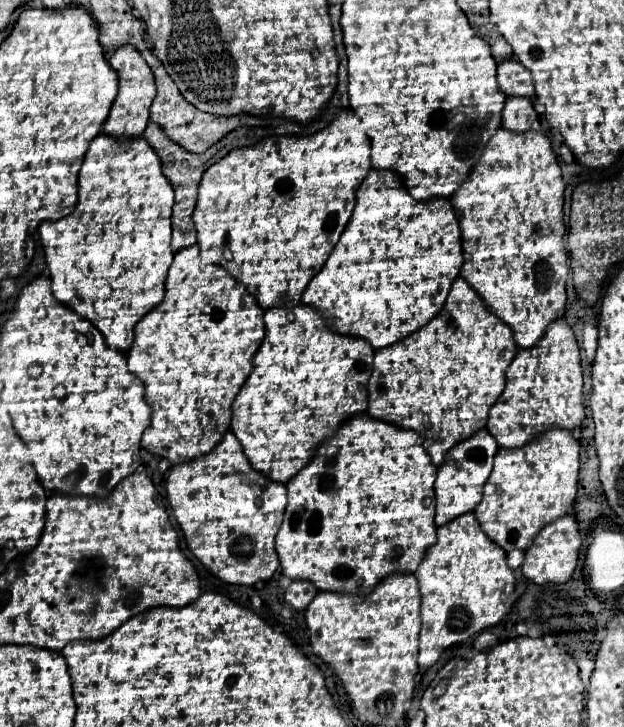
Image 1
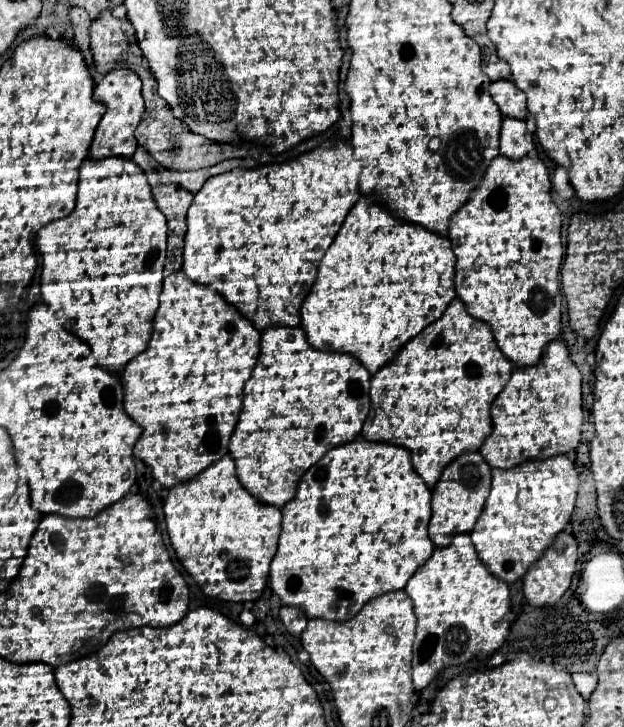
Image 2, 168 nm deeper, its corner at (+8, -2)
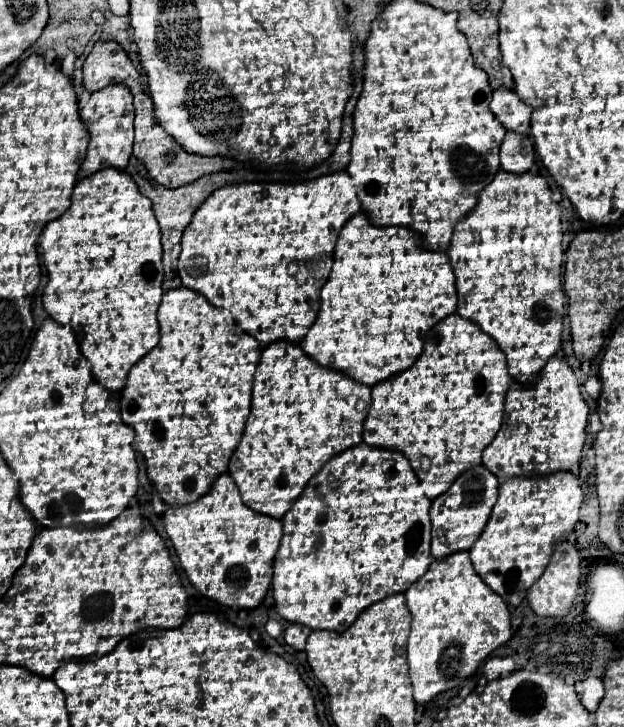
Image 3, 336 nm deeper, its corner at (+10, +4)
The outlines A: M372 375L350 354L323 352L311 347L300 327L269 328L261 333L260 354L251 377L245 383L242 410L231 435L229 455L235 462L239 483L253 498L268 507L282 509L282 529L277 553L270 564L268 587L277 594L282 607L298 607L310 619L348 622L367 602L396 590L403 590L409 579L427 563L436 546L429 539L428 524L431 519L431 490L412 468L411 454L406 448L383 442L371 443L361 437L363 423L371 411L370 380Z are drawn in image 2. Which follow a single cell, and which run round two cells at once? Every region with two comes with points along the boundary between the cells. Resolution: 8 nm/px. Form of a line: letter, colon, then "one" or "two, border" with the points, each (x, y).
A: two, border (359, 435), (349, 442), (331, 447), (301, 477), (296, 487), (294, 498), (281, 508)

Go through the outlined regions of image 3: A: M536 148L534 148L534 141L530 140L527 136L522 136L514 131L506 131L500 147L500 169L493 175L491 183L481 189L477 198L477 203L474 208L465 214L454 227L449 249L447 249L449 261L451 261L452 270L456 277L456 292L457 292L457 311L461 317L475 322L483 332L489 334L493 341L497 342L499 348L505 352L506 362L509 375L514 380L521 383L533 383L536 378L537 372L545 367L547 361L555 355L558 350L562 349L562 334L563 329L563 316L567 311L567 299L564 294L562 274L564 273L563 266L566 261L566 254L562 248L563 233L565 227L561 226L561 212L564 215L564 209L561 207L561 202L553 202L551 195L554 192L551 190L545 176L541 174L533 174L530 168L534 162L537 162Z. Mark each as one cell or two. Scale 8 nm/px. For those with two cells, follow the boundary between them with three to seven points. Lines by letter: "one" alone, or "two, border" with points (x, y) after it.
A: two, border (500, 169), (512, 173), (528, 171)

